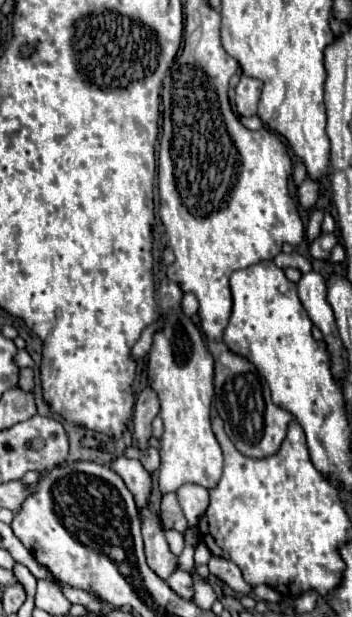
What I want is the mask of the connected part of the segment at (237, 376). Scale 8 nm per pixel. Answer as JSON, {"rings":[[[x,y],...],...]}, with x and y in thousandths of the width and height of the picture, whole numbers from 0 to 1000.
{"rings":[[[634,569],[611,585],[611,660],[622,676],[639,682],[639,702],[696,741],[747,744],[793,731],[832,673],[787,660],[770,647],[759,618],[736,601],[690,579]]]}

